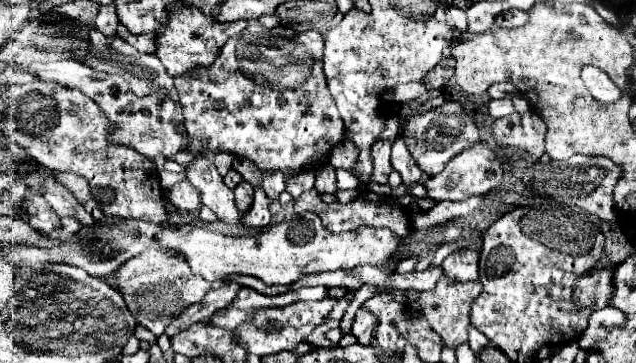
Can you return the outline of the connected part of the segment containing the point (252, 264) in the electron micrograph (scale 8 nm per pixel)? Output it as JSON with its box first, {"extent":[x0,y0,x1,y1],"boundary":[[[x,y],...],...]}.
{"extent":[165,213,403,285],"boundary":[[[309,213],[309,219],[301,215],[291,215],[269,229],[259,231],[257,235],[223,235],[217,229],[217,223],[187,223],[181,225],[183,237],[169,237],[165,245],[169,249],[181,251],[195,275],[201,275],[209,283],[221,279],[229,273],[245,273],[259,277],[265,285],[289,285],[301,279],[303,275],[317,275],[323,271],[337,269],[355,269],[359,265],[385,265],[393,261],[403,245],[403,239],[391,233],[389,229],[361,227],[345,233],[329,233],[323,221]]]}

